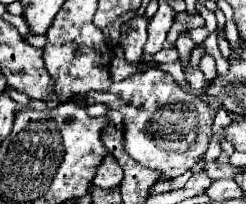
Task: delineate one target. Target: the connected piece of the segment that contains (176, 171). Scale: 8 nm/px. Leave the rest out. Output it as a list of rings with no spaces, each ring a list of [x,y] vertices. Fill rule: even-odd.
[[[148,68],[122,82],[112,82],[106,94],[90,94],[90,98],[74,98],[80,106],[102,102],[118,110],[126,122],[124,150],[142,166],[158,170],[162,180],[172,180],[190,170],[206,152],[212,136],[212,120],[216,110],[200,98],[184,92],[172,74],[160,68]]]

